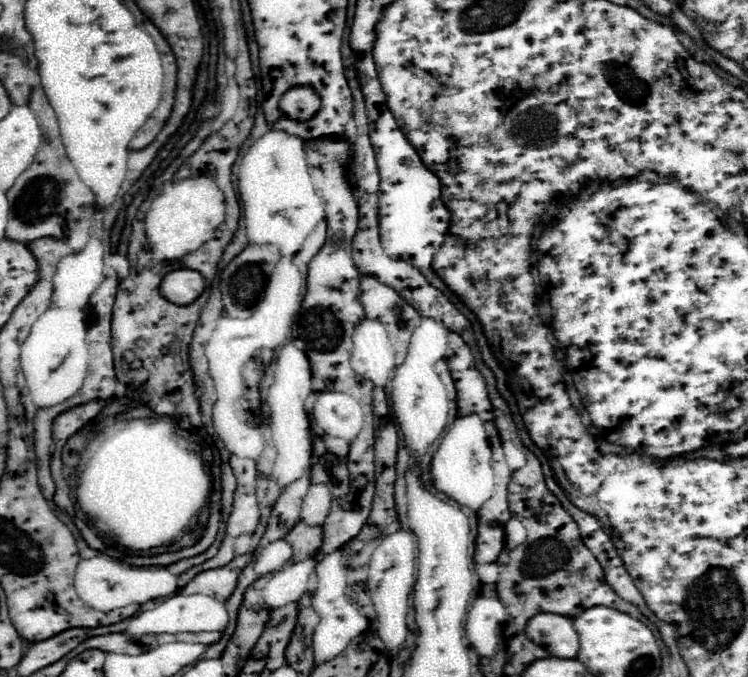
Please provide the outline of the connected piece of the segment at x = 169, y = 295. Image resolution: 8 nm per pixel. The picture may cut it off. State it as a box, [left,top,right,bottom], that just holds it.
[160,269,204,305]

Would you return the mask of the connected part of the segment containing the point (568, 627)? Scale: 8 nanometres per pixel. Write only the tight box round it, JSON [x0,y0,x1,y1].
[526,613,578,659]

